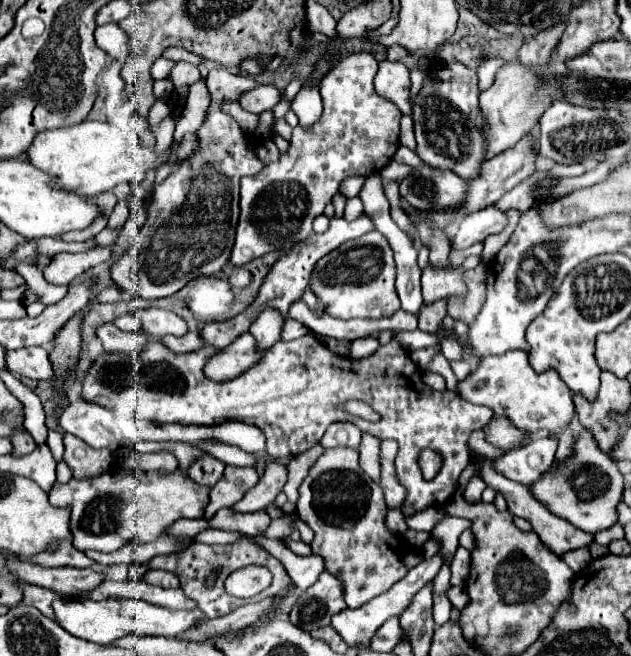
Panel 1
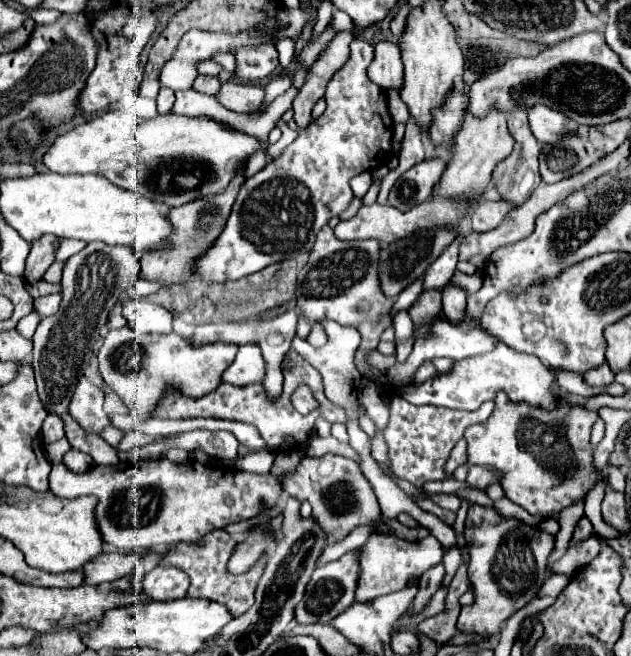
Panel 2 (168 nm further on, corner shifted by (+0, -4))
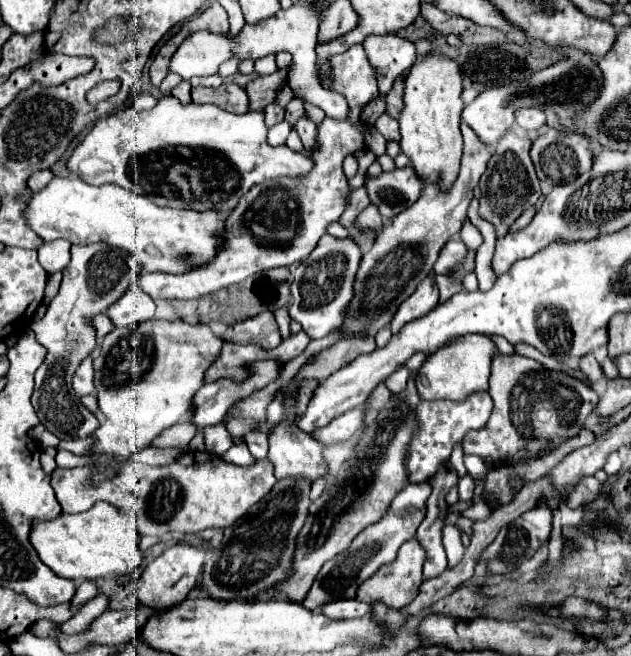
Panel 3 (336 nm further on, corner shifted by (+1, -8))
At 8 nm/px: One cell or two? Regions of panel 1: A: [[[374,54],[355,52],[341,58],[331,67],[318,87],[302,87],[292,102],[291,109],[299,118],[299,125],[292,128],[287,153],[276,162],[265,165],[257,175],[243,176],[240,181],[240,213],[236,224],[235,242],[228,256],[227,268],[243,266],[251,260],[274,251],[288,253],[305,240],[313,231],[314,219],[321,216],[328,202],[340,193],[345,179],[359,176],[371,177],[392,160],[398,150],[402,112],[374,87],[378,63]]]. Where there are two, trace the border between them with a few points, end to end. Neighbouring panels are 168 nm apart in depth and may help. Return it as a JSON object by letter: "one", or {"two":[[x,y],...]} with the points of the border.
{"A":{"two":[[318,87],[322,111],[313,123],[299,125]]}}

